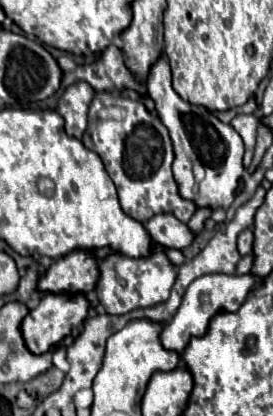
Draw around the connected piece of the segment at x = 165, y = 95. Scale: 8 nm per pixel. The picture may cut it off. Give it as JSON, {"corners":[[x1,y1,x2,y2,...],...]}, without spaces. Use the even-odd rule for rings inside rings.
{"corners":[[159,56,159,60,151,66,149,78,147,78,147,92,155,102,155,108,159,112,159,118,167,126,173,148,175,148,175,162,173,162,173,176,179,184,179,192,187,200,195,200,199,208,211,206,215,208,229,208,233,202,233,192,237,188,237,182,243,174,243,140,241,136,229,126,223,124,217,116,213,116,207,108,193,106,185,102,171,86,171,66,165,56],[193,160,199,160,205,166,205,178,203,182,197,182,193,176]]}

